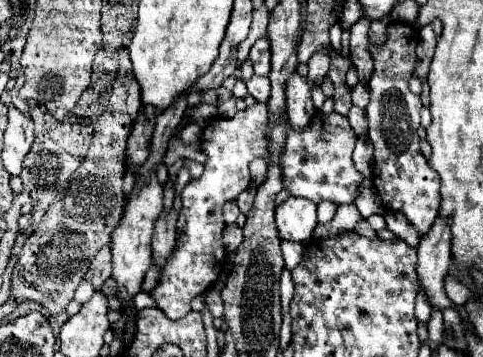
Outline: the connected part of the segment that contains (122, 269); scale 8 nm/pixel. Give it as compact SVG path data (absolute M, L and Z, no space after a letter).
M149 176L147 186L135 186L131 192L125 212L117 224L117 230L113 232L111 238L111 252L113 252L113 280L117 282L117 298L121 302L131 300L141 292L141 284L145 278L147 268L151 266L151 234L153 234L153 224L157 216L163 210L163 188L157 182L157 176Z

